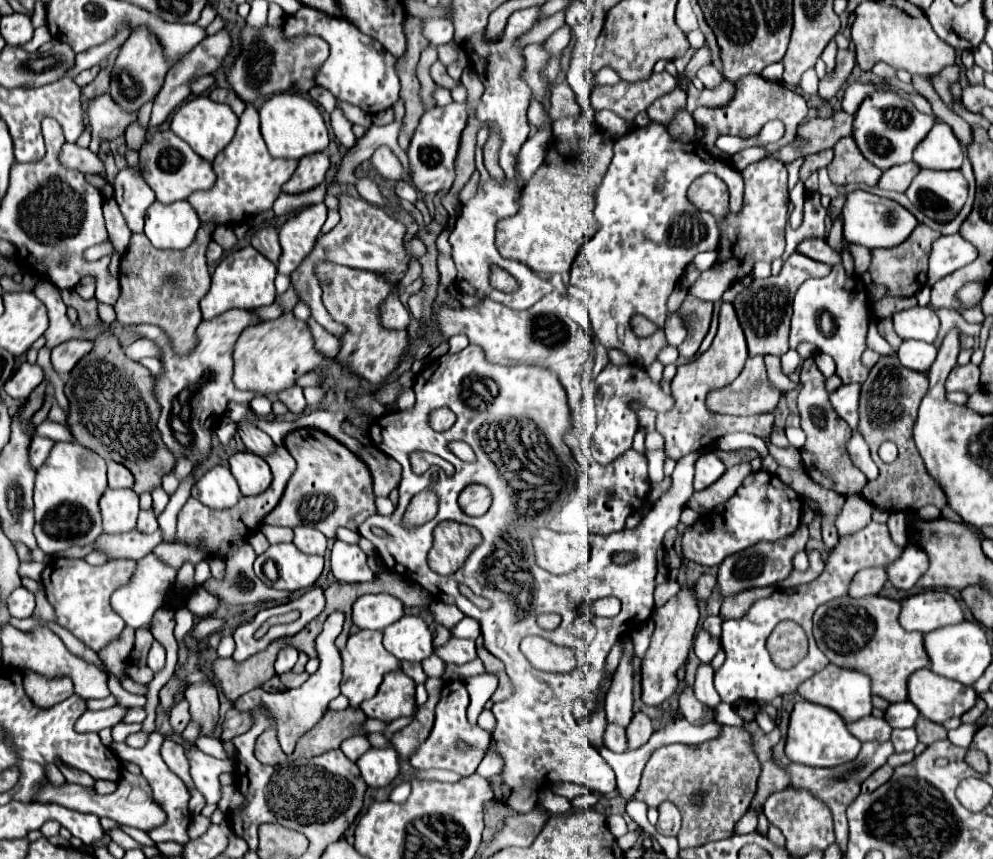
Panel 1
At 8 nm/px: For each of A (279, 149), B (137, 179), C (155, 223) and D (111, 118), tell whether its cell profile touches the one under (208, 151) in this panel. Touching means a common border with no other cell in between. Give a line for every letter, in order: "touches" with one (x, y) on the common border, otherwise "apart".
A: apart
B: apart
C: apart
D: apart

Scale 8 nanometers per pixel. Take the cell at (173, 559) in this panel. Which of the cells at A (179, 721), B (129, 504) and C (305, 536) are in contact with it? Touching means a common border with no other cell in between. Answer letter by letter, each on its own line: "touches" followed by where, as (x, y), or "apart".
A: apart
B: apart
C: apart

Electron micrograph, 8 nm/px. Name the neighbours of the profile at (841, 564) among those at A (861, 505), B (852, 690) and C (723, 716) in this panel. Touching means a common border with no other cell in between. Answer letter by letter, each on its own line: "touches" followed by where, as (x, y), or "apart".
A: touches (856, 531)
B: touches (809, 677)
C: touches (727, 702)

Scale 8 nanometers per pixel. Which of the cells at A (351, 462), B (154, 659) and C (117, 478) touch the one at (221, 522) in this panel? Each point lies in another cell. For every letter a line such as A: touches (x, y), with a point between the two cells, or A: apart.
A: touches (285, 486)
B: apart
C: apart

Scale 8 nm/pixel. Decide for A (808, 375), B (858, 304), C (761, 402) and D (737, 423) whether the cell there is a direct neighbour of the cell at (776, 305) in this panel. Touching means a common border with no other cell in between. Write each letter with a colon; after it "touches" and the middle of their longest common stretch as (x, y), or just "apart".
A: apart
B: touches (793, 300)
C: touches (757, 355)
D: touches (741, 328)

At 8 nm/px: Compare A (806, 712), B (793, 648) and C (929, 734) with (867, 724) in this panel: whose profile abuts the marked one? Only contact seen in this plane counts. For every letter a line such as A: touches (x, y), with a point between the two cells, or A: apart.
A: touches (853, 734)
B: apart
C: apart

